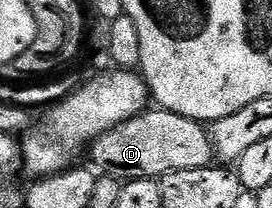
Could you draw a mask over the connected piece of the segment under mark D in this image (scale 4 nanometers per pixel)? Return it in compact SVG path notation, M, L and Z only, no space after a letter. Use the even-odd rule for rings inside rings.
M146 109L140 115L123 121L118 127L112 127L89 144L88 155L88 166L94 176L118 181L160 181L164 175L176 171L190 171L210 166L214 158L213 147L209 144L209 134L202 124L196 123L194 119L160 109Z

